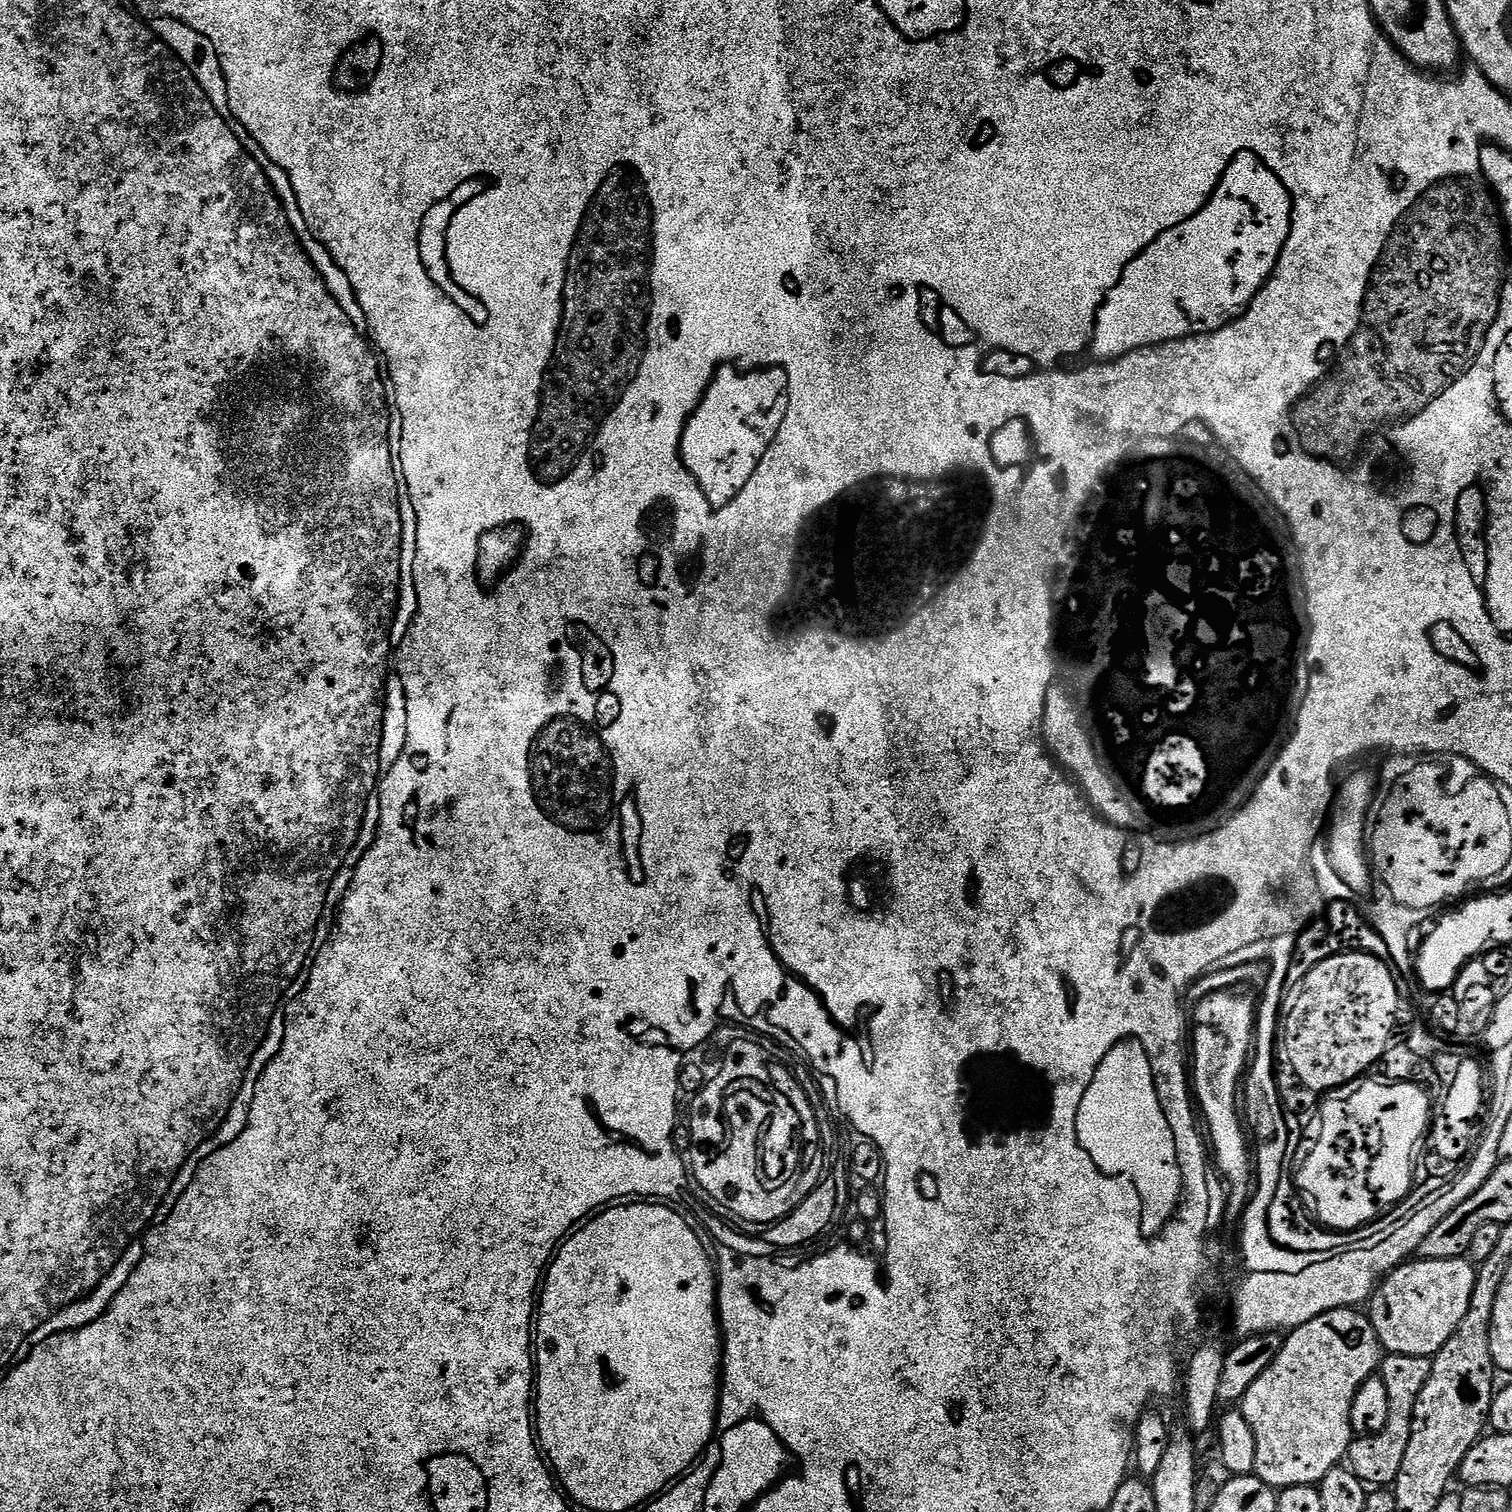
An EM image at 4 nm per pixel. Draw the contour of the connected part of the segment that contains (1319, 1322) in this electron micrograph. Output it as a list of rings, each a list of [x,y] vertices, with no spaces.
[[[1355,1307],[1335,1308],[1283,1337],[1280,1351],[1268,1369],[1246,1390],[1242,1411],[1250,1430],[1254,1430],[1256,1470],[1254,1475],[1272,1488],[1319,1485],[1320,1480],[1347,1457],[1354,1439],[1350,1426],[1350,1406],[1362,1382],[1380,1367],[1382,1349],[1371,1320]]]

